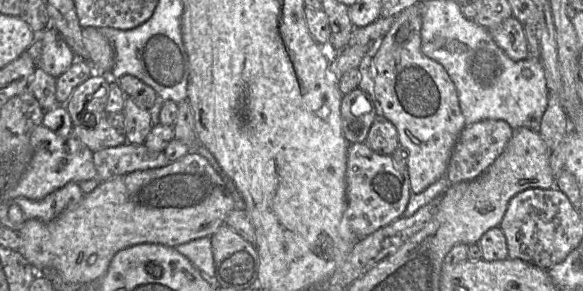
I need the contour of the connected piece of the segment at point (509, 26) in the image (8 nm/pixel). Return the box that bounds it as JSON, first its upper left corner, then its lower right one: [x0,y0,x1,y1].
[489,16,529,61]

